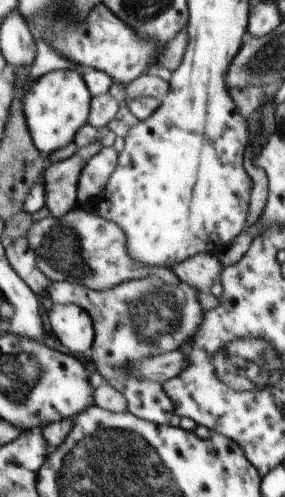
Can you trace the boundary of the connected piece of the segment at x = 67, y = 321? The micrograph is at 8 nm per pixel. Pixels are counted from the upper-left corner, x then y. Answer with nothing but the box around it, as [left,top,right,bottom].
[49,303,95,355]

